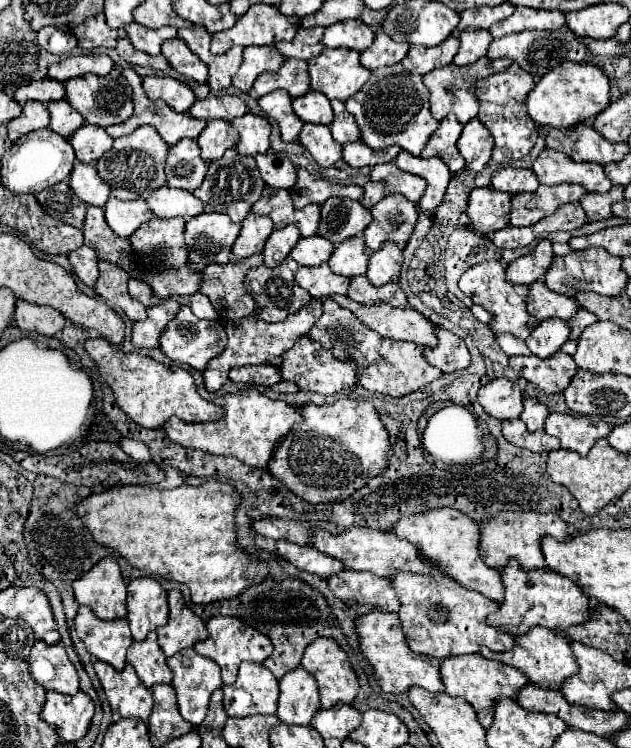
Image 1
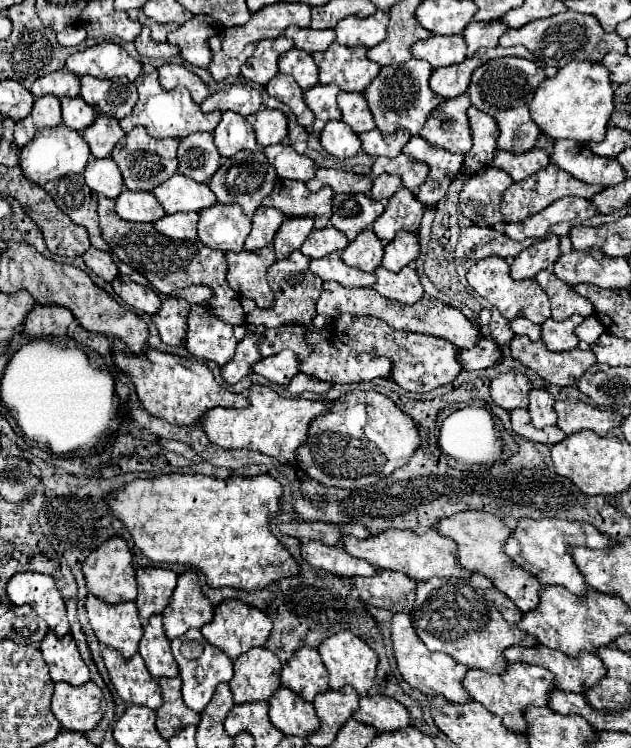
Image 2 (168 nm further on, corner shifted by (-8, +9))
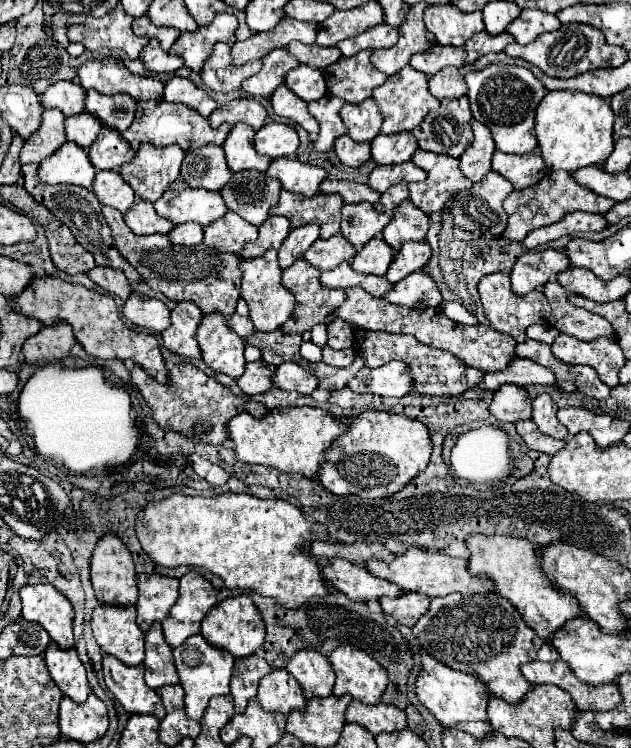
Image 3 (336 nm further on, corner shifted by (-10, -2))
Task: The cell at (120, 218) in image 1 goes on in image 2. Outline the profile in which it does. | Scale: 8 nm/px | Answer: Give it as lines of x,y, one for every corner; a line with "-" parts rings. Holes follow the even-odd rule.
123,191
115,199
115,211
125,221
135,223
153,223
165,215
163,207
149,191

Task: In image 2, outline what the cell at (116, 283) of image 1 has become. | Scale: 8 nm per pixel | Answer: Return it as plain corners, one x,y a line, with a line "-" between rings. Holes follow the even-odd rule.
117,275
111,285
115,293
133,309
145,311
147,315
155,315
161,307
161,297
155,291
149,291
149,287
137,285
127,275

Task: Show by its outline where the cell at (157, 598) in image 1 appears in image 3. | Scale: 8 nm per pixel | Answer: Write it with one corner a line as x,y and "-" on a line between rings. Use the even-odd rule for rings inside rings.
139,574
137,626
149,632
153,622
161,622
179,596
179,580
157,574

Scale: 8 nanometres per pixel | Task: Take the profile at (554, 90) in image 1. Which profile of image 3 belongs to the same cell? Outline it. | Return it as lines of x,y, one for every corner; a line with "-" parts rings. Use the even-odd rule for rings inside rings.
577,90
547,92
537,106
535,116
535,134
545,164
551,170
567,172
591,164
603,164
613,152
613,118
609,102
601,96

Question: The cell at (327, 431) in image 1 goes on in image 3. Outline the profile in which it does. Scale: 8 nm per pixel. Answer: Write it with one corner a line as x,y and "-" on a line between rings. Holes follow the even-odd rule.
365,410
361,412
361,416
349,418
347,430
331,444
331,448
327,448
325,462
319,468
317,480
325,490
339,496
355,494
359,498
385,498
399,492
419,472
423,472
429,464
429,456
431,456
431,438
425,424
421,424
419,420
411,420
403,414

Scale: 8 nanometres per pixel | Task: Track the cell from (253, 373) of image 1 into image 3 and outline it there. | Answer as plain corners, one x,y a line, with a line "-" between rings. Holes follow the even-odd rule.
283,362
273,374
273,386
289,392
311,394
317,388
317,378
295,362

